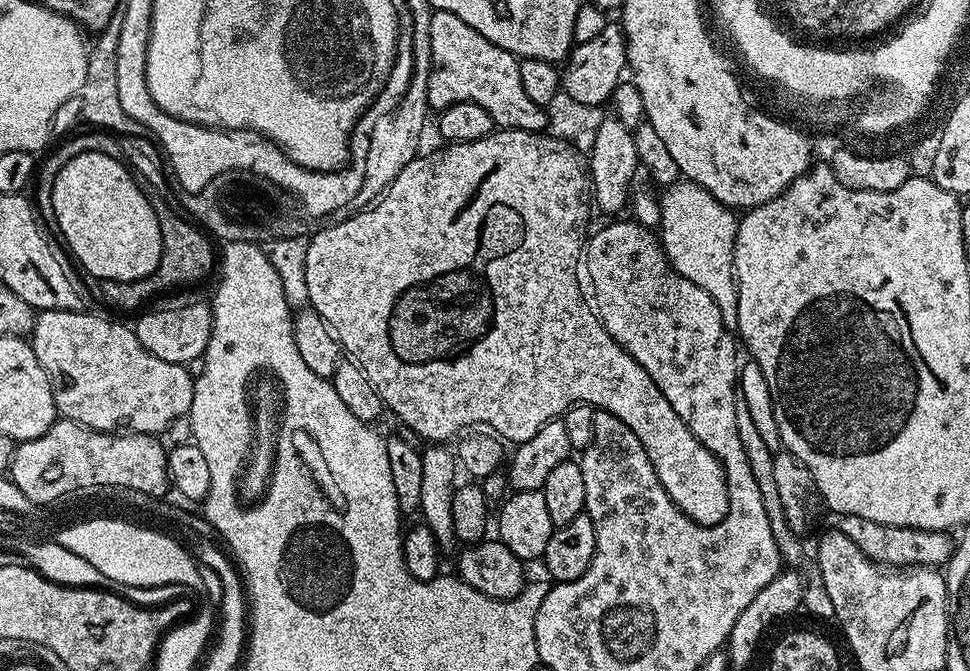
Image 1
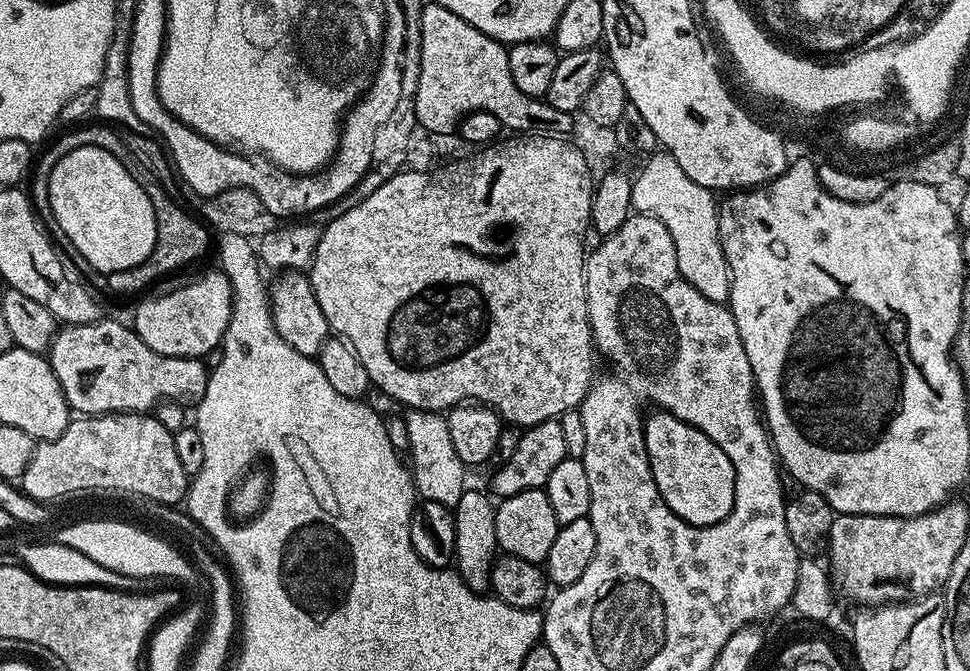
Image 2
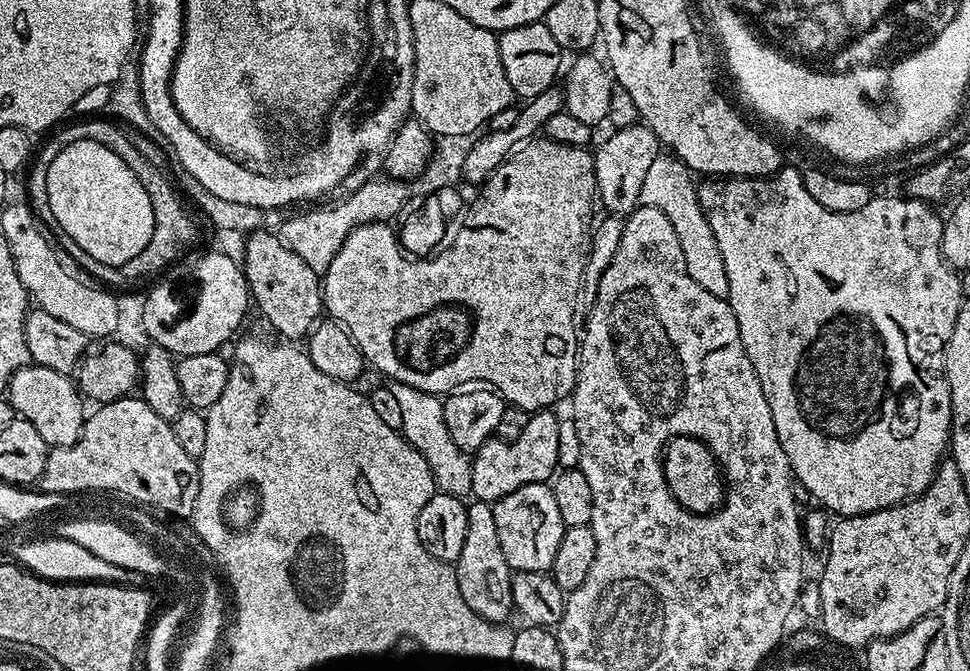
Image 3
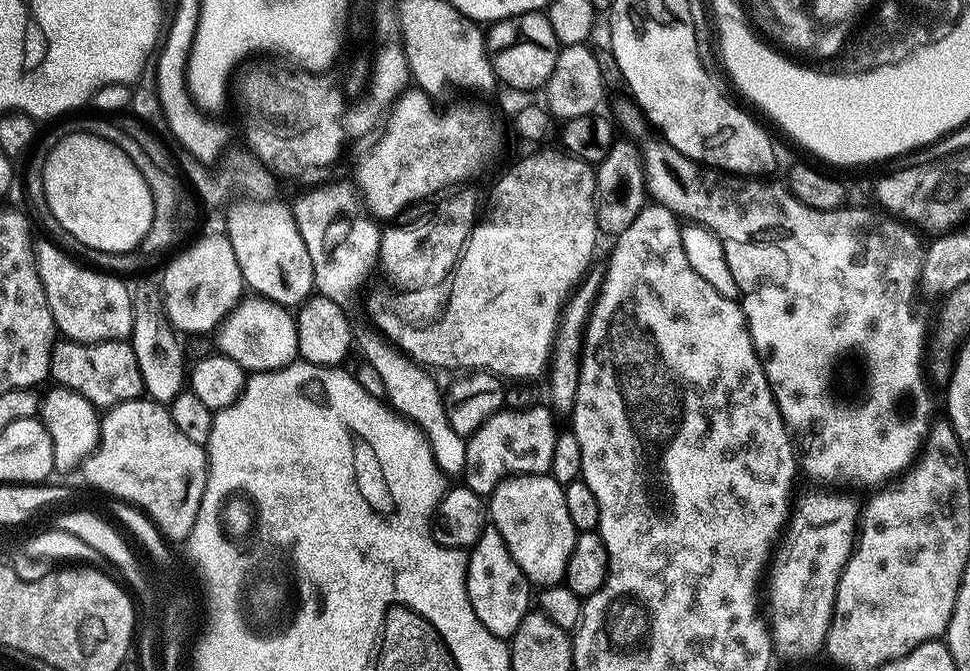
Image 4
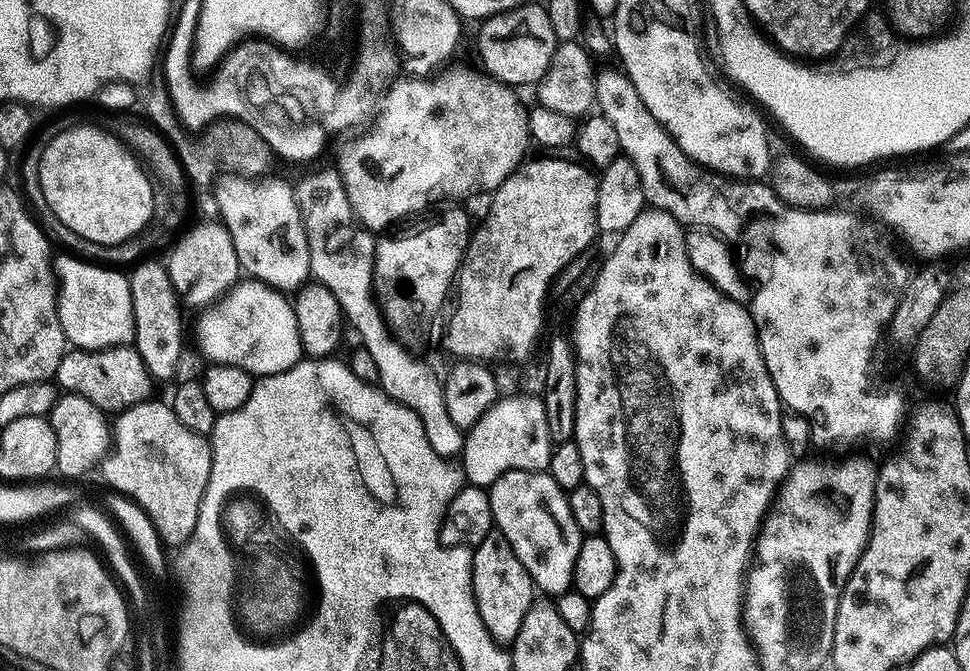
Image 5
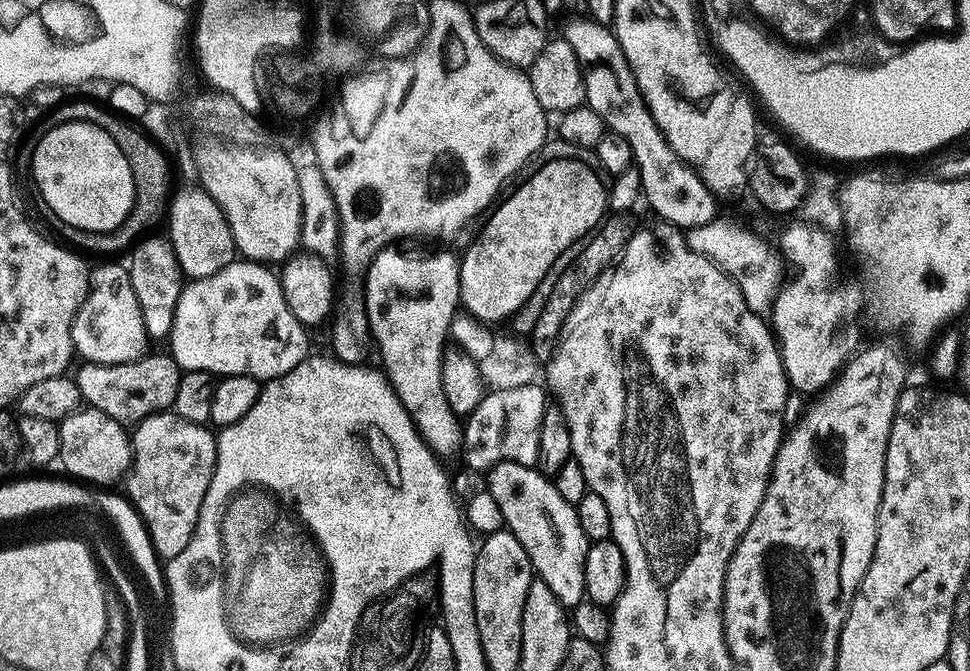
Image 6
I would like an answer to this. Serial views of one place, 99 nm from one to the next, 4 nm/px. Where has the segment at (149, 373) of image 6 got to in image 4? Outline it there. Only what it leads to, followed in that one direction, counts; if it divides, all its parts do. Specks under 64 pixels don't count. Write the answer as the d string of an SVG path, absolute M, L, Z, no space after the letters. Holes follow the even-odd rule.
M57 339L50 354L50 376L59 387L82 394L82 398L86 398L98 410L107 410L145 395L142 370L138 370L138 358L134 358L134 350L127 339L100 340L97 344Z

